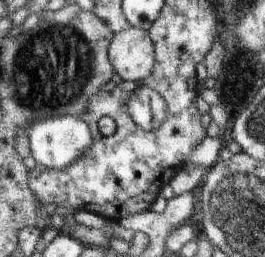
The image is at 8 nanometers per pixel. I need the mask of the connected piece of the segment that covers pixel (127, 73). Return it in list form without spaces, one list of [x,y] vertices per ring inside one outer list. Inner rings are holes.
[[[131,26],[124,32],[114,33],[109,59],[122,81],[140,82],[156,66],[156,45],[148,31]]]

